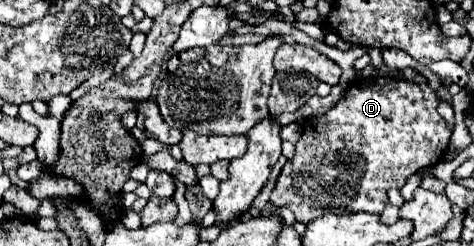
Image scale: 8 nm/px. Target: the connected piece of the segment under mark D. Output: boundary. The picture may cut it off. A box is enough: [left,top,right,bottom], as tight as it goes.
[270,76,452,224]

